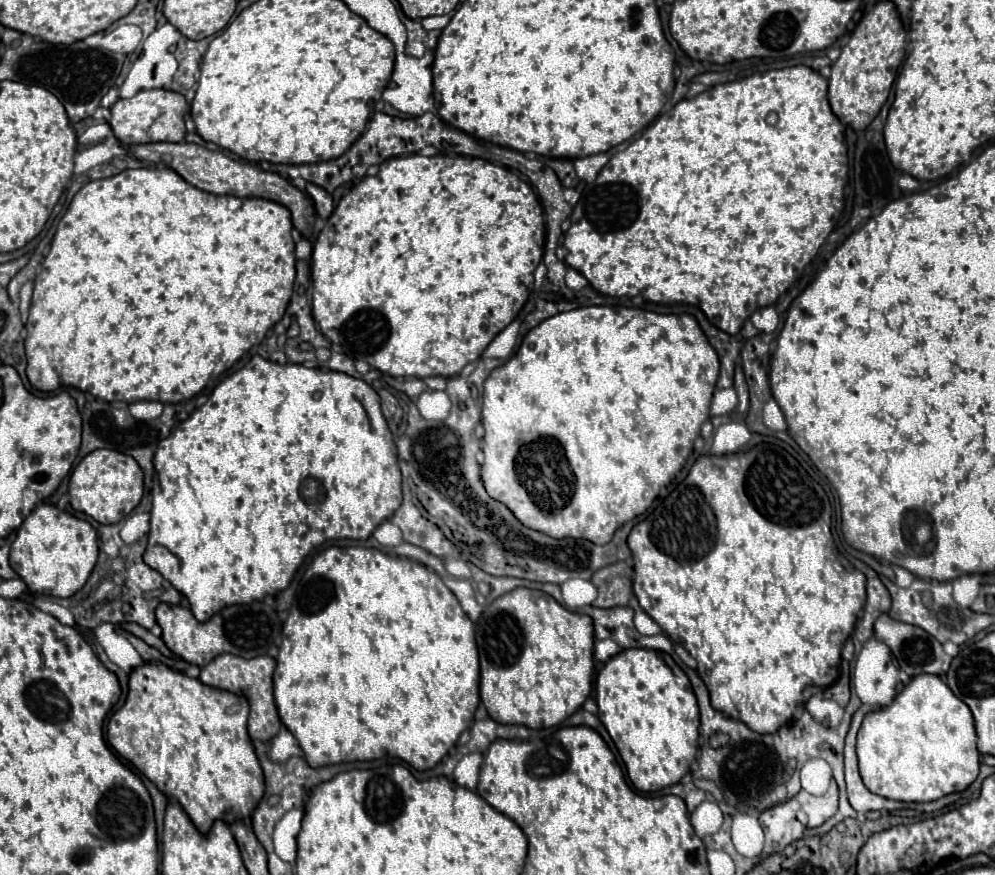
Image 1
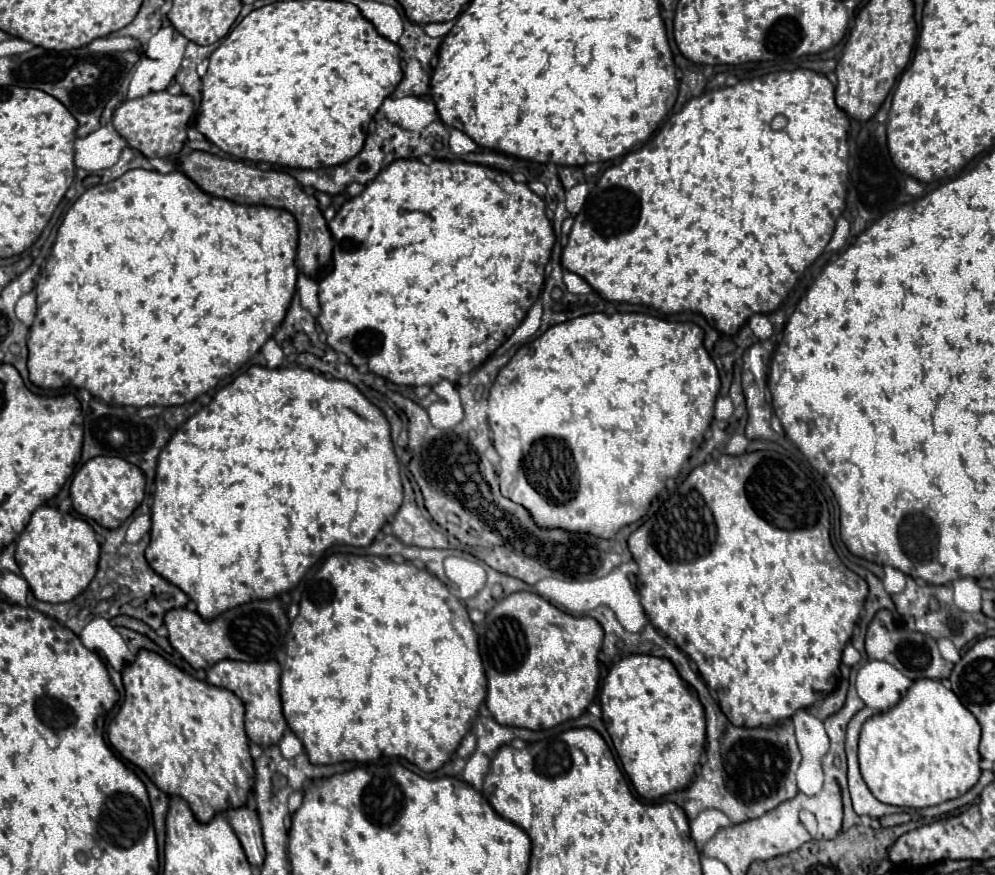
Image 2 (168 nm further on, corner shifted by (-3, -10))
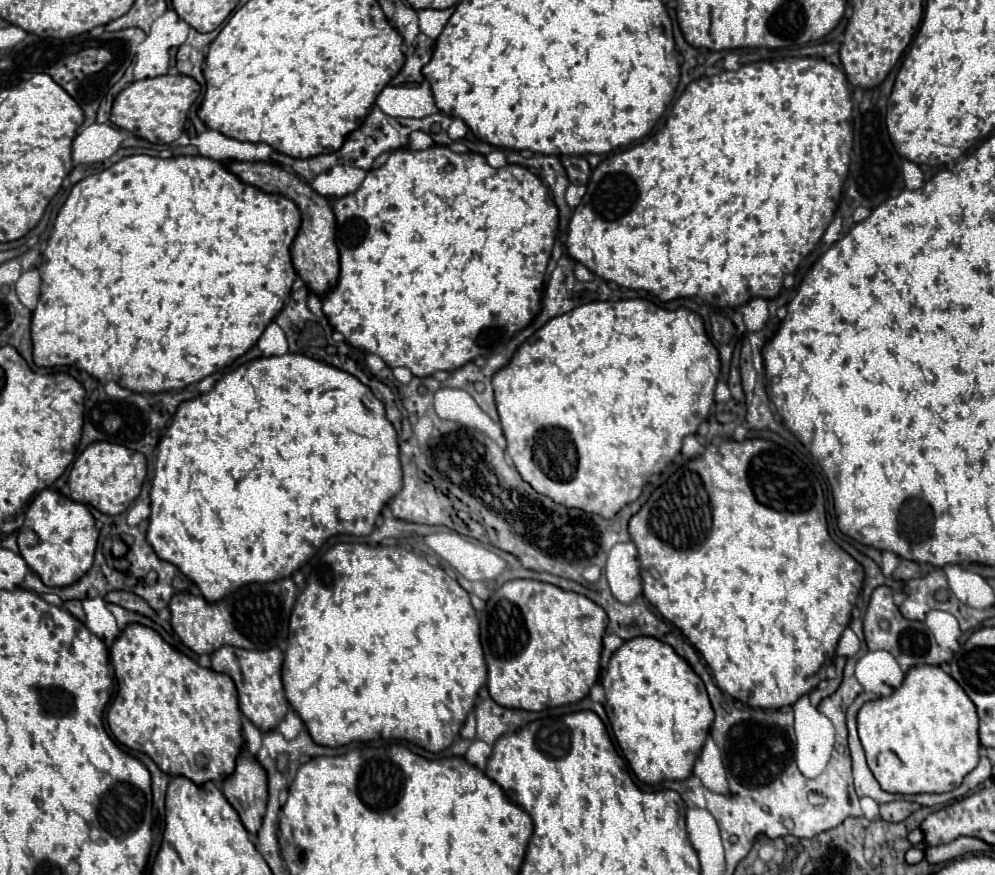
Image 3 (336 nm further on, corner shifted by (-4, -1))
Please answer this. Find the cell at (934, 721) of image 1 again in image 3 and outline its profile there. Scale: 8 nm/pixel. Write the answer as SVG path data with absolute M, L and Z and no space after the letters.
M915 666L909 670L899 690L887 698L877 698L863 704L857 714L859 738L867 756L867 764L885 792L893 794L941 794L957 788L963 778L979 762L979 718L975 704L965 690L939 666Z

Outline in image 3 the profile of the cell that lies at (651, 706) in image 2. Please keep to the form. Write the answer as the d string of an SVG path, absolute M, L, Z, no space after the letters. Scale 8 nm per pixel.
M637 636L633 640L627 640L611 656L601 684L605 688L605 712L609 716L613 734L635 776L645 784L689 778L695 758L699 756L699 750L713 722L713 708L707 698L707 690L701 678L691 670L691 666L669 644L659 642L651 636Z

